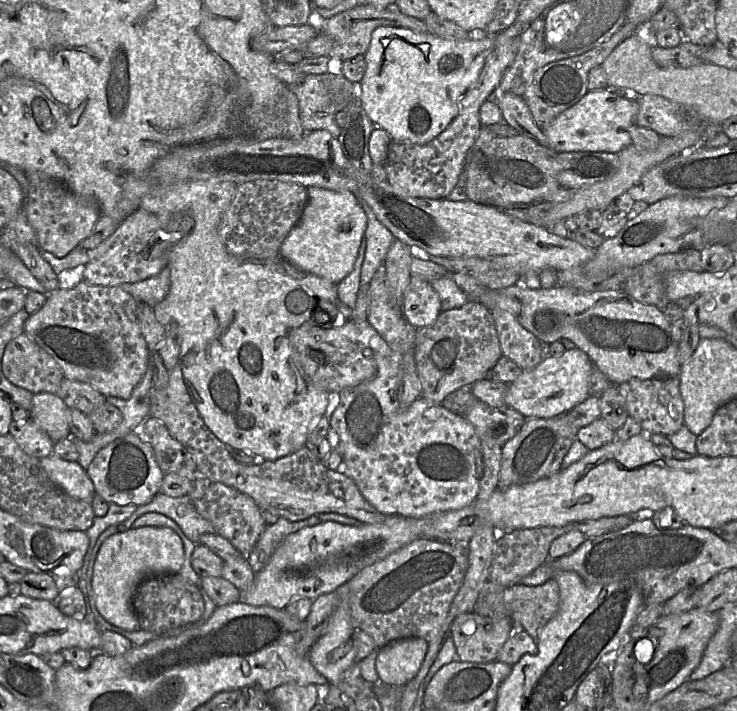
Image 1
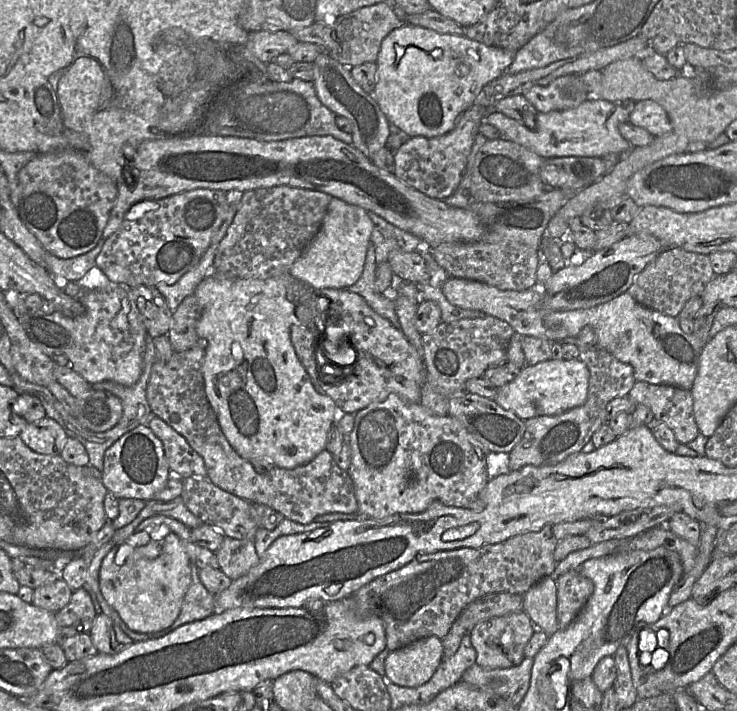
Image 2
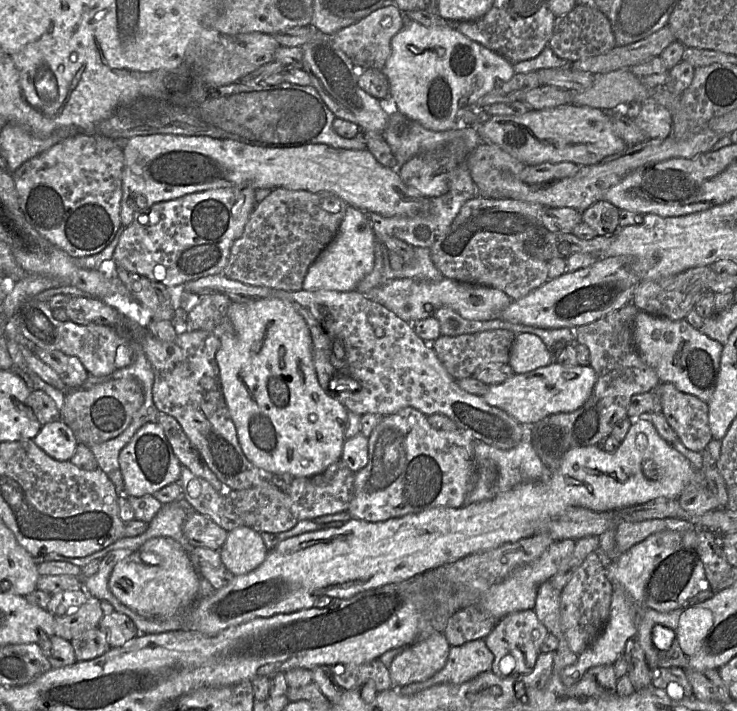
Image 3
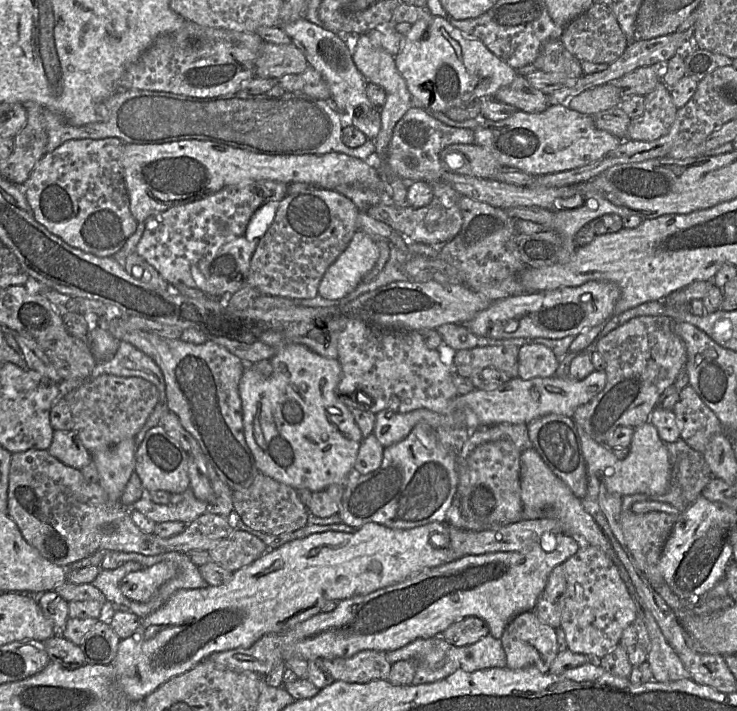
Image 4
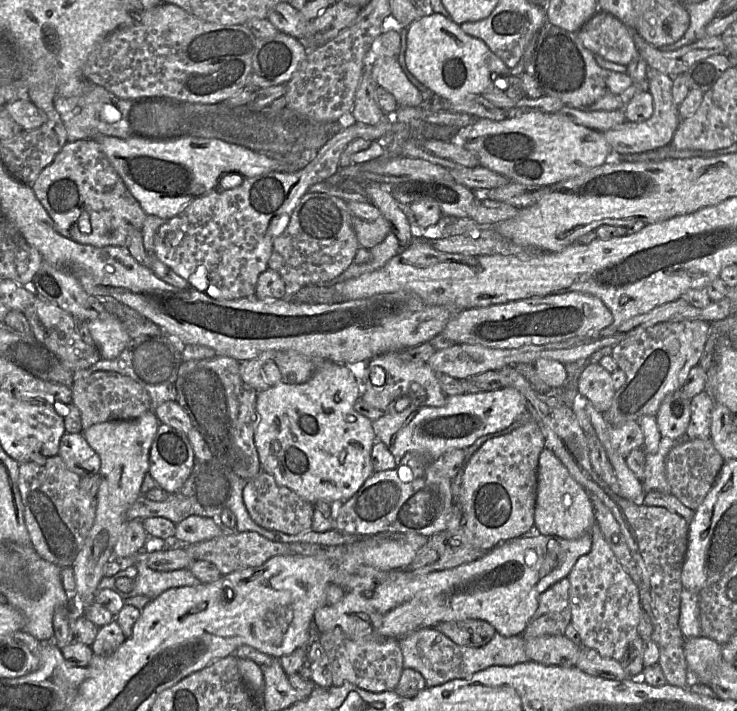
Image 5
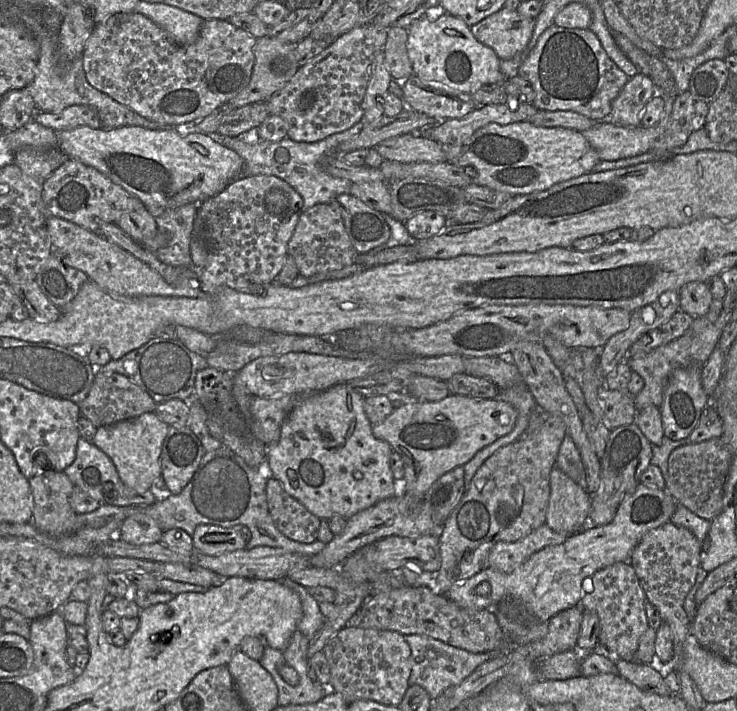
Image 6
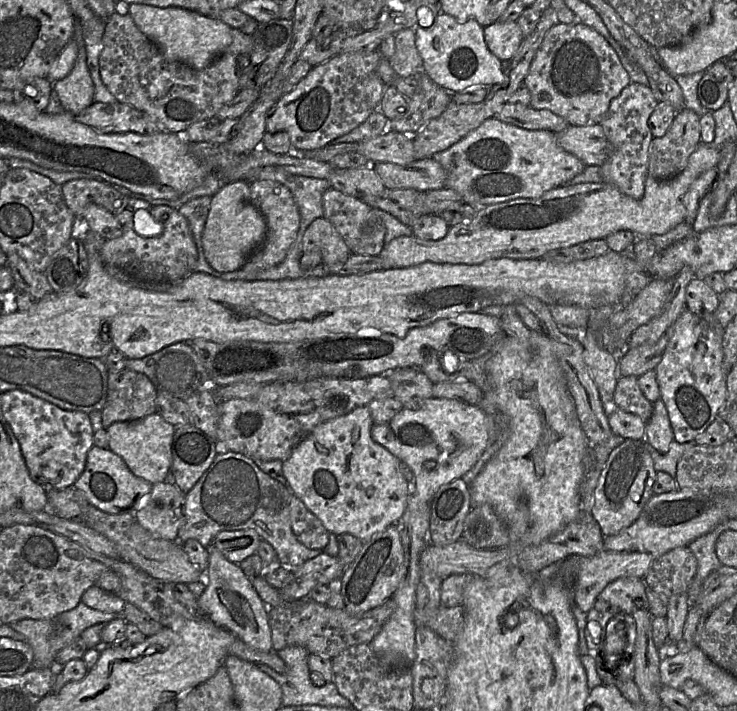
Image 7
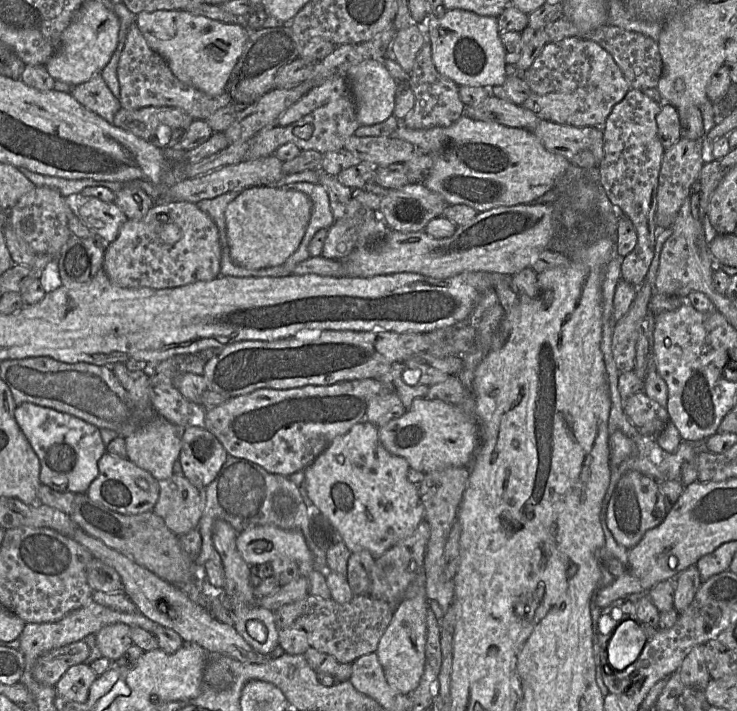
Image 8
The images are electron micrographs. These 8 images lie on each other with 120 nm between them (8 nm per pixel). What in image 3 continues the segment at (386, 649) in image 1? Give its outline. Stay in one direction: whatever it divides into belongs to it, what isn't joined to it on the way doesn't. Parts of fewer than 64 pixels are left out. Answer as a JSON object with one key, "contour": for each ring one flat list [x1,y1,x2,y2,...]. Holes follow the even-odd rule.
{"contour":[[444,632,421,639,394,657,389,674,394,687,421,682,441,670,447,662,450,644]]}

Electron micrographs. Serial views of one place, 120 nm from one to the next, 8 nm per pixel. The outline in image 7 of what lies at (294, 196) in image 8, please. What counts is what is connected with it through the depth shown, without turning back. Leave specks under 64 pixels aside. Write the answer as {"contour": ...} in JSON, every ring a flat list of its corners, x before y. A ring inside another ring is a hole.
{"contour":[[239,180,226,183,212,196,202,232,202,245,206,260,218,272,232,272,241,268,266,237,265,217,250,201,249,194,249,181]]}

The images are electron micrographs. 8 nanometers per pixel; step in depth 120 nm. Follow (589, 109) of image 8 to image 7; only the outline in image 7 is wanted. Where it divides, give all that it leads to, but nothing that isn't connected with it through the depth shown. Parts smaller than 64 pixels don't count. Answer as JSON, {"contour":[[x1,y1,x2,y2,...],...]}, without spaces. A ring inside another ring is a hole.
{"contour":[[558,22,546,32,530,64,524,83,531,94,530,107,550,110,564,118,569,125,584,126,601,122,611,101,631,81,617,53,604,36,581,22,573,24]]}

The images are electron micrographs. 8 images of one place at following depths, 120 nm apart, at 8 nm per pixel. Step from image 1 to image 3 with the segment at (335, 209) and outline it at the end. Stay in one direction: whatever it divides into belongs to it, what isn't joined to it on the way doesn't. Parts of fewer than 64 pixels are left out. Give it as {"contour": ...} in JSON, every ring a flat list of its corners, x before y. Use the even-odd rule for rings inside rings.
{"contour":[[348,206,336,237,309,267,302,290,353,291,373,269,374,249,375,235,369,217,364,211]]}

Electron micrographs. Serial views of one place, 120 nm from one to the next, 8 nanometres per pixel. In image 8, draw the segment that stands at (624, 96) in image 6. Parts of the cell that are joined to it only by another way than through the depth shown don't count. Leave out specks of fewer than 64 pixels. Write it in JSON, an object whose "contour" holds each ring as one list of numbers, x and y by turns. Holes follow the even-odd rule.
{"contour":[[629,89,617,103,602,128,603,159,599,164,600,183,611,204,627,216,637,232,637,244,621,264,621,280,638,288,645,280,655,253,657,187,664,148,657,136,656,116,661,105,643,91]]}

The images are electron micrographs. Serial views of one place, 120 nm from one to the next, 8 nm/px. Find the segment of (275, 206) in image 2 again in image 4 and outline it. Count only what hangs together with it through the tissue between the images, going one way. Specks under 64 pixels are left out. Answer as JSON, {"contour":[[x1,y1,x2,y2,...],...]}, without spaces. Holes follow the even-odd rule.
{"contour":[[290,183,271,225,253,253,246,285,263,295,291,299,316,297,323,275,358,230,358,211,349,198,336,190]]}

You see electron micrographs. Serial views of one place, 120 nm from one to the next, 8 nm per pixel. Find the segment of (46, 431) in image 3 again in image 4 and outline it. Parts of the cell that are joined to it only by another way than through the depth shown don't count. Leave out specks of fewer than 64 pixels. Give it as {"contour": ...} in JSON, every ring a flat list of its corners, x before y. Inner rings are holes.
{"contour":[[54,430,49,454,65,465,80,470,92,460,92,454,83,445,77,433,72,430]]}

